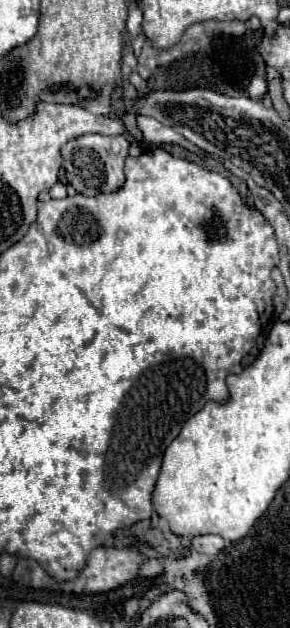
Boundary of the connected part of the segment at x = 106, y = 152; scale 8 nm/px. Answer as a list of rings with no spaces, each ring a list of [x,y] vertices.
[[[85,134],[69,140],[63,150],[63,168],[67,172],[69,184],[83,196],[95,196],[105,192],[115,192],[123,188],[125,182],[125,160],[129,156],[129,142],[125,136],[103,136],[103,134]]]

